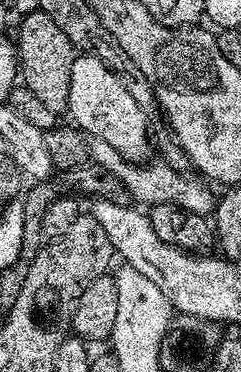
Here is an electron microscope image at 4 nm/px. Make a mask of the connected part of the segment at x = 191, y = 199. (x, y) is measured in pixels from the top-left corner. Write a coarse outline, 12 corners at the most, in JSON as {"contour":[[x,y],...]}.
{"contour":[[89,140],[135,204],[180,205],[209,216],[216,195],[165,161],[131,161],[108,141]]}

